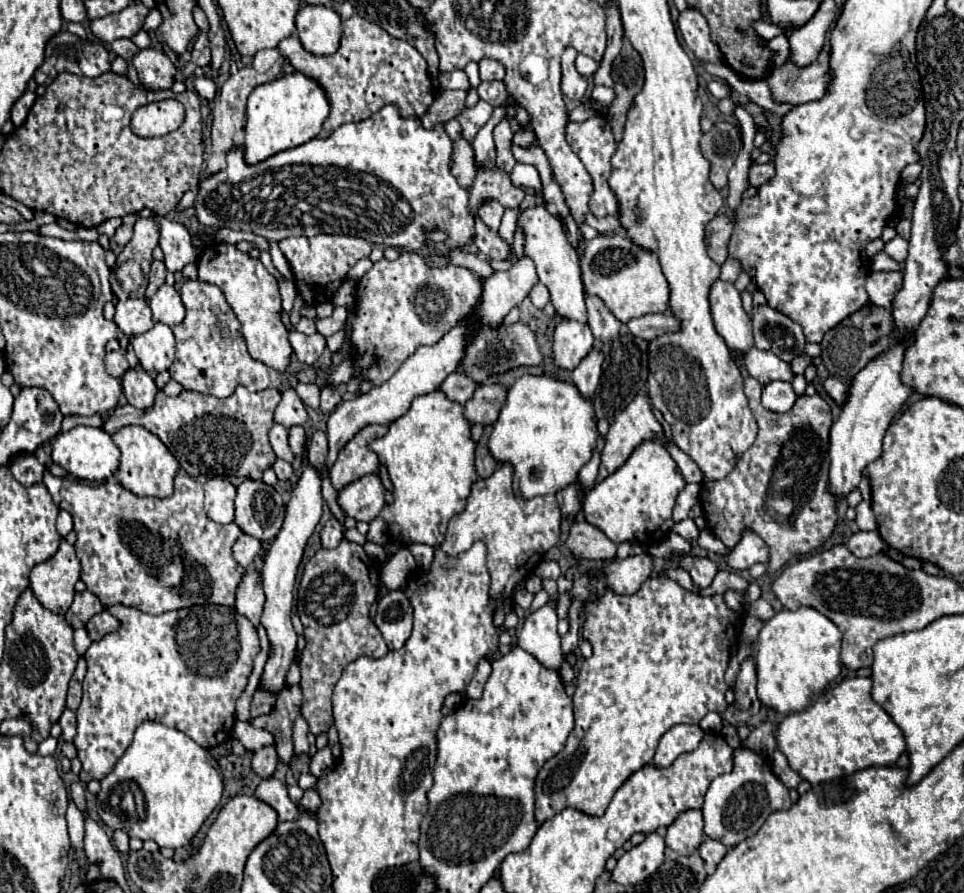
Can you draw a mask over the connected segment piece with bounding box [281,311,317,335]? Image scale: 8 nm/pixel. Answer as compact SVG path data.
M282 311L281 320L289 332L290 331L299 331L306 335L313 335L317 332L314 319L302 317L298 324L292 325L289 320L289 315L284 313L284 311Z

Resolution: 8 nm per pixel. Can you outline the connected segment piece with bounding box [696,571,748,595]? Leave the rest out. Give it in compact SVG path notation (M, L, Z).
M720 571L720 573L716 575L716 579L712 581L712 585L710 585L710 587L706 587L706 589L700 589L700 587L696 587L696 591L698 591L700 595L724 593L726 589L736 589L736 591L744 593L744 589L746 589L746 587L748 587L748 581L746 581L746 579L742 579L740 575L736 575L736 573L730 573L730 571Z

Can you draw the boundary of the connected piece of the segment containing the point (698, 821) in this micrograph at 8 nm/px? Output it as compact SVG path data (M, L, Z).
M684 811L666 833L666 845L680 855L692 855L704 841L702 811Z

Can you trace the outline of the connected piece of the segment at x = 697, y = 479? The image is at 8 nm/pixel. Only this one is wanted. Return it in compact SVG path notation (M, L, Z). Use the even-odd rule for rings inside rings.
M668 443L666 449L672 455L672 459L678 463L678 469L680 469L686 483L702 483L702 473L698 469L698 465L686 453L678 451L678 447L674 443Z

